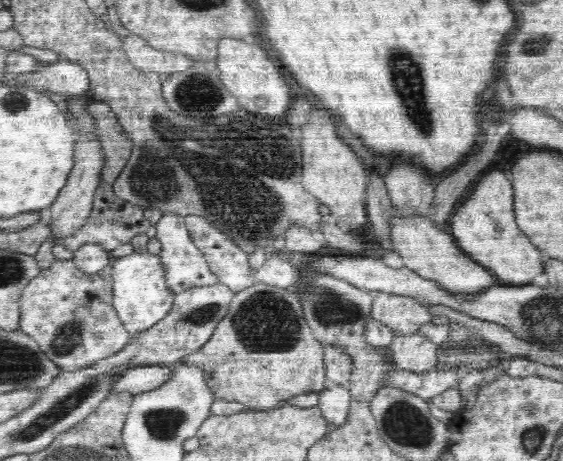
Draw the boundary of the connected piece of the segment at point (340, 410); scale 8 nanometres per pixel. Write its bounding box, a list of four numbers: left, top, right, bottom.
[318,384,351,427]

